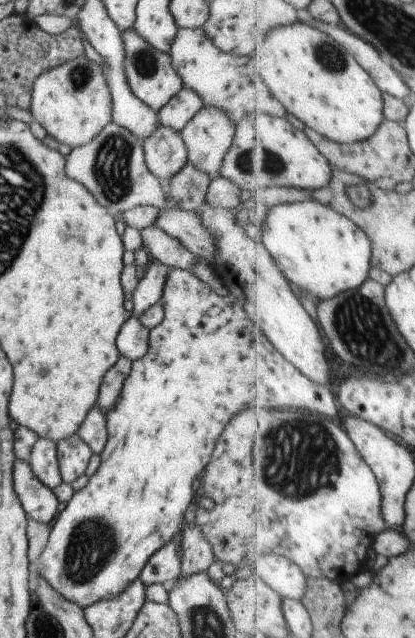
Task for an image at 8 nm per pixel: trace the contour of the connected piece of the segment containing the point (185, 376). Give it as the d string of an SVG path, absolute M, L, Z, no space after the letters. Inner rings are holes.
M168 268L168 275L164 282L164 289L160 297L159 304L162 306L162 319L156 327L148 330L148 345L146 353L140 359L134 359L131 362L128 377L124 379L120 389L120 395L114 403L114 407L104 414L105 426L108 437L102 451L99 453L100 463L93 475L91 475L86 485L80 490L73 492L72 497L66 502L66 507L58 513L56 521L49 524L49 534L45 547L41 550L42 553L38 555L38 575L48 583L50 587L60 597L64 597L66 601L76 603L82 609L90 603L94 603L96 599L112 599L118 597L118 593L122 593L134 579L138 577L140 569L144 567L144 563L148 561L148 557L152 555L157 549L160 549L165 543L168 543L172 537L181 532L186 527L195 527L195 521L184 523L184 513L186 507L190 505L192 497L194 497L194 489L192 489L192 481L196 479L196 475L201 473L204 466L208 463L212 453L212 447L216 443L220 433L224 429L224 425L230 421L230 417L238 411L248 408L268 408L268 385L270 385L270 377L272 377L272 385L270 385L270 408L274 410L300 410L306 409L320 413L322 416L328 418L340 415L340 406L337 398L334 399L332 391L324 385L318 385L315 381L308 379L307 375L299 370L294 364L291 364L288 359L276 349L275 344L264 333L263 325L260 325L259 330L255 330L251 324L248 323L247 315L242 309L242 305L238 299L234 299L228 292L225 296L217 295L213 292L206 283L198 279L189 270L180 268Z

